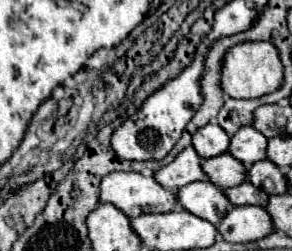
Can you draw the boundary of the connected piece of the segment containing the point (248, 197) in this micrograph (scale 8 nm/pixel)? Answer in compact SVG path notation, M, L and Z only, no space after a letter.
M242 182L240 186L228 188L226 196L234 206L254 204L254 206L262 206L264 208L268 204L268 194L262 192L262 188L254 188L254 184L250 184L250 182Z

